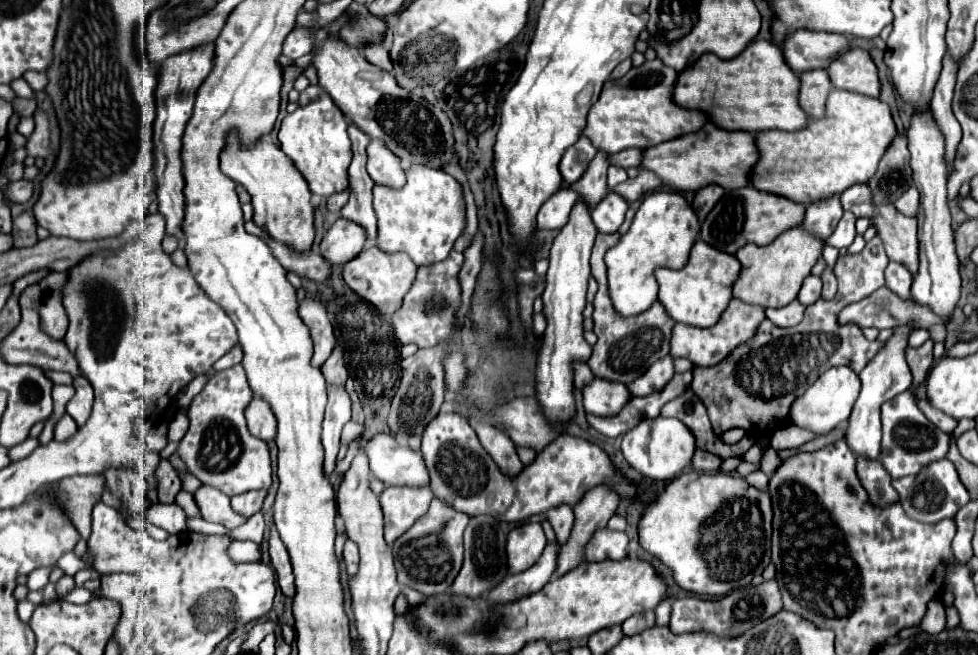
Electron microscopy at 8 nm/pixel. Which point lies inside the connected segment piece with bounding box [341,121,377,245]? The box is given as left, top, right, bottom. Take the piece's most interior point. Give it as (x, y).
(359, 209)

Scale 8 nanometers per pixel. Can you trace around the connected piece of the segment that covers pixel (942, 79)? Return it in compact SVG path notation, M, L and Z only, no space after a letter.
M951 53L945 55L943 59L943 69L941 75L935 83L933 89L933 99L931 99L931 109L935 113L935 119L939 123L939 127L945 133L947 139L947 165L951 171L951 157L955 155L955 149L959 145L959 137L961 137L961 127L951 111L951 99L953 99L953 89L955 89L955 81L957 81L957 61L955 57L951 57Z

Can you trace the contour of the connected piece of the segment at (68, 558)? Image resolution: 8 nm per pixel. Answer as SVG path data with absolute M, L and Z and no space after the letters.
M69 551L63 555L63 559L59 559L57 567L61 567L67 575L75 575L79 569L85 569L87 565L81 561L81 557L77 557L73 551Z

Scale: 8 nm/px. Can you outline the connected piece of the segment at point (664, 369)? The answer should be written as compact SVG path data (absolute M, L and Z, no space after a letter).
M663 357L663 361L653 363L643 375L639 375L635 381L627 385L627 391L631 397L647 397L659 389L673 377L673 359Z

